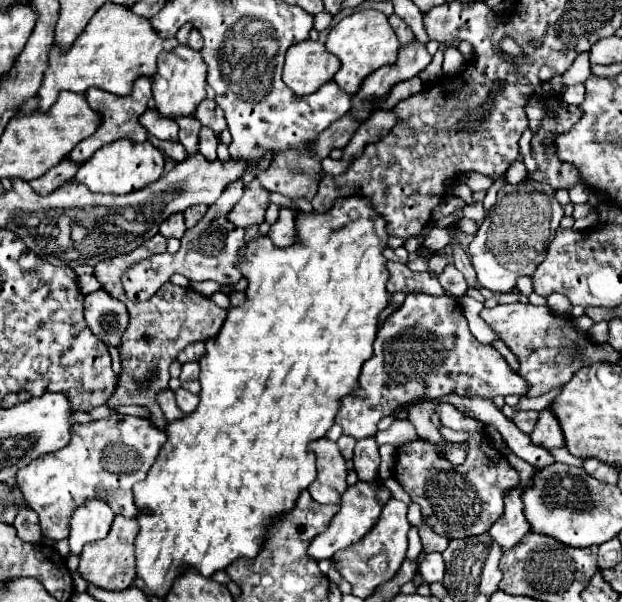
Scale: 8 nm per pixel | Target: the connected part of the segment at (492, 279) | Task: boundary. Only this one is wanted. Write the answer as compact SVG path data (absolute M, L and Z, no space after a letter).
M531 181L517 187L503 187L497 195L495 207L487 213L469 245L471 263L477 271L479 283L493 293L507 293L515 287L517 277L531 275L539 263L543 263L561 217L563 207L555 199L555 189L551 185Z

